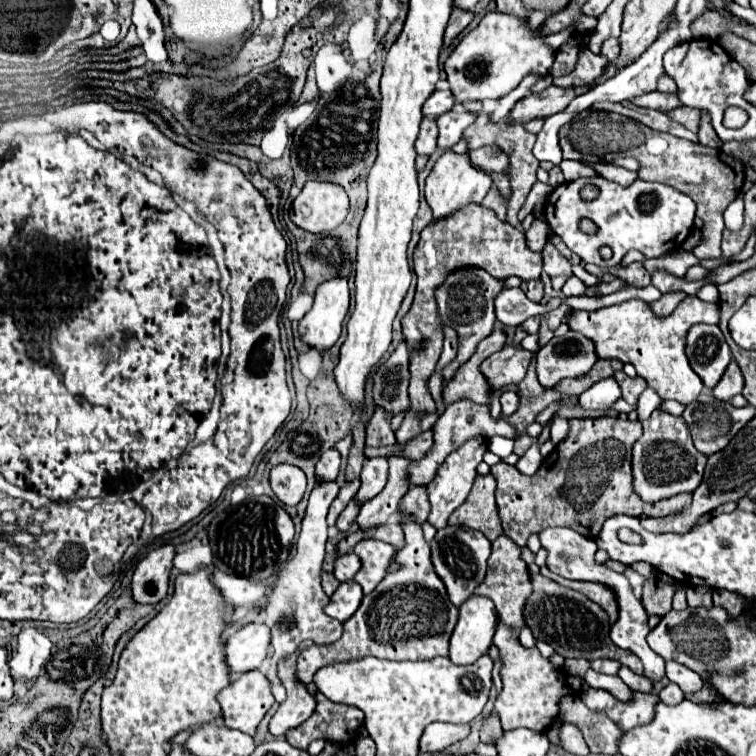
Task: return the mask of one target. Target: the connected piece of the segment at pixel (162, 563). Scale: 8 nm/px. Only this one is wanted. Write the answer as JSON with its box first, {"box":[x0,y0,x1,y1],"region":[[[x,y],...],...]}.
{"box":[131,545,173,605],"region":[[[163,545],[139,561],[131,579],[131,595],[135,603],[157,605],[167,597],[173,557],[173,545]]]}

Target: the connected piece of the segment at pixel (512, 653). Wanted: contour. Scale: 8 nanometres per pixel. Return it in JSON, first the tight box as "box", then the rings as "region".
{"box":[493,621,577,733],"region":[[[499,621],[493,637],[493,645],[499,649],[500,675],[503,683],[501,693],[497,695],[495,701],[495,711],[501,717],[503,731],[527,727],[531,731],[543,733],[547,729],[545,723],[551,723],[553,717],[559,715],[559,701],[567,695],[577,695],[577,693],[573,689],[569,691],[567,675],[563,675],[561,669],[557,669],[549,659],[543,659],[535,647],[525,649],[519,643],[519,631],[521,629]]]}

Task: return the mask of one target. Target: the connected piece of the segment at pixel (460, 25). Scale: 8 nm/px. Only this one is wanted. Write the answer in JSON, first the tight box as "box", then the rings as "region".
{"box":[443,9,473,47],"region":[[[453,9],[451,19],[449,19],[449,23],[447,23],[447,29],[445,29],[443,45],[449,47],[449,45],[453,43],[453,39],[455,39],[455,37],[457,37],[457,35],[459,35],[471,21],[473,21],[473,13],[471,13],[471,11],[463,13],[461,9]]]}

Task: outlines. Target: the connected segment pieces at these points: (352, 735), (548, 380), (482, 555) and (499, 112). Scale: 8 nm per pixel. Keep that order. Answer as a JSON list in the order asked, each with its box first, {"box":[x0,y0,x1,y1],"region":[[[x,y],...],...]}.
[{"box":[287,693,363,751],"region":[[[317,693],[315,699],[315,713],[299,727],[287,731],[287,741],[303,751],[315,739],[333,741],[341,747],[351,745],[359,735],[357,729],[363,725],[363,711],[351,705],[335,705],[333,701],[327,701],[327,697],[323,697],[321,693]]]},{"box":[537,331,597,389],"region":[[[569,331],[563,337],[553,337],[537,357],[537,379],[545,389],[555,387],[567,377],[585,375],[587,367],[597,361],[595,347],[577,331]]]},{"box":[431,527,491,607],"region":[[[443,527],[431,541],[431,563],[435,573],[445,583],[447,595],[455,607],[459,607],[467,597],[473,595],[475,587],[483,581],[487,559],[491,555],[491,541],[483,533],[463,527]]]},{"box":[491,77,541,121],"region":[[[525,77],[523,81],[521,81],[521,85],[519,85],[519,89],[515,89],[515,91],[511,91],[507,97],[503,97],[501,101],[499,101],[499,105],[497,105],[497,109],[491,113],[491,121],[501,121],[509,111],[511,111],[511,107],[521,99],[521,97],[525,97],[525,95],[529,95],[529,87],[533,85],[533,83],[537,83],[541,77]]]}]

